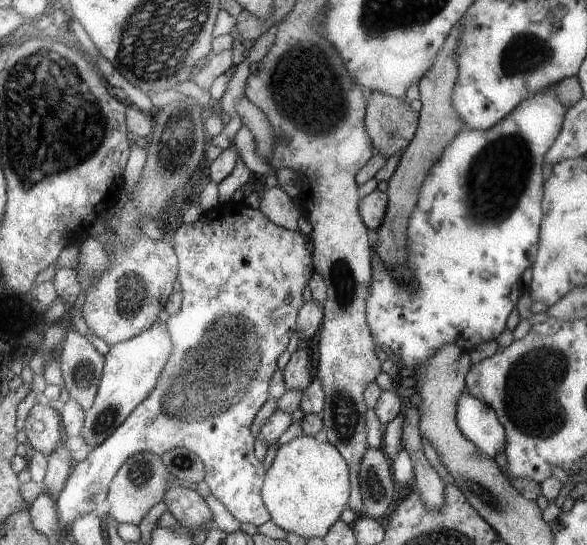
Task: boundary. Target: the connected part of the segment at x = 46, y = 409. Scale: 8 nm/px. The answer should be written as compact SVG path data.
M42 399L29 411L23 431L32 447L49 457L60 447L62 425L61 412Z

